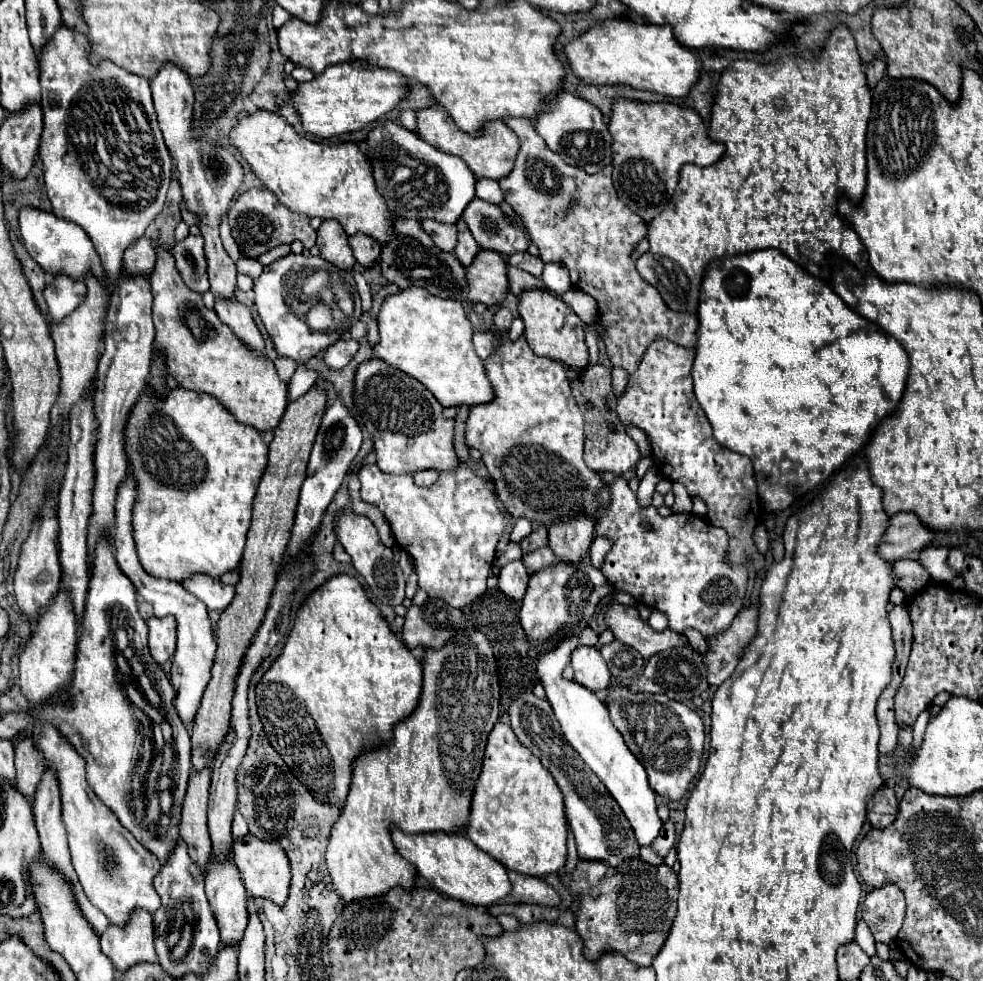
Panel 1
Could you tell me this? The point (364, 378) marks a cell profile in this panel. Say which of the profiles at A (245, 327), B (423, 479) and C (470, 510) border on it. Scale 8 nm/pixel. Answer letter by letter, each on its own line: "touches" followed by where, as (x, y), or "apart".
A: apart
B: touches (427, 469)
C: touches (391, 473)

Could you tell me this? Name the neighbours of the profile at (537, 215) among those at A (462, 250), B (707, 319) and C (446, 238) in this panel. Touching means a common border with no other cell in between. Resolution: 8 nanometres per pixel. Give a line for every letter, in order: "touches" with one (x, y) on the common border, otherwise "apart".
A: apart
B: touches (696, 330)
C: apart

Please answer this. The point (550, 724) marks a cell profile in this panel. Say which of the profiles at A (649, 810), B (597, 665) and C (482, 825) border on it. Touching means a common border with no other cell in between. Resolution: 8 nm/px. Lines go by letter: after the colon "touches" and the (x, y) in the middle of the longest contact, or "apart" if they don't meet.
A: touches (592, 771)
B: apart
C: touches (544, 767)

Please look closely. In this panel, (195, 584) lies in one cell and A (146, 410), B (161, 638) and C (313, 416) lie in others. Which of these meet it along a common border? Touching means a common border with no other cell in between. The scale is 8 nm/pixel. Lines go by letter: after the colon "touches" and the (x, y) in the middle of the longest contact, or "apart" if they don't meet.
A: touches (200, 573)
B: apart
C: touches (231, 599)

